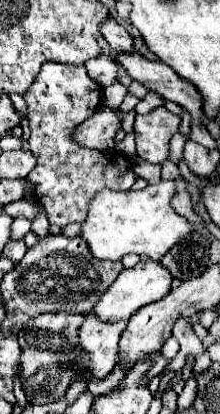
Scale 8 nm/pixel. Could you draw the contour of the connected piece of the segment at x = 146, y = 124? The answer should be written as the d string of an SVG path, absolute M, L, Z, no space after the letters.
M165 106L149 114L135 116L135 144L137 156L147 162L165 162L169 158L169 140L177 132L181 118L171 114Z

